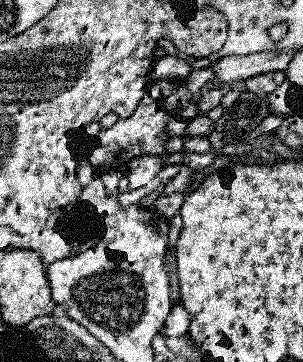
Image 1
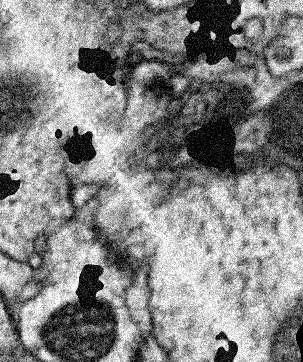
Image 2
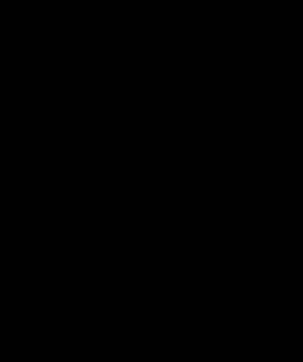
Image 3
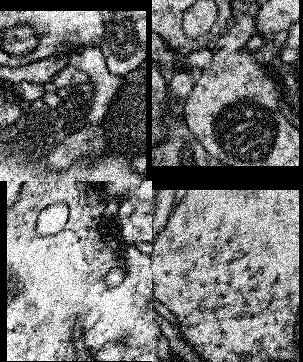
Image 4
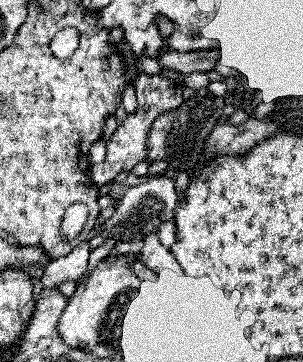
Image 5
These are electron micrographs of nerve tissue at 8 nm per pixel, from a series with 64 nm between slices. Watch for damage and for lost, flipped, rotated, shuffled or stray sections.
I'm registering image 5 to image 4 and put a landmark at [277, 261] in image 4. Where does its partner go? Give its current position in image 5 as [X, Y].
[298, 259]

